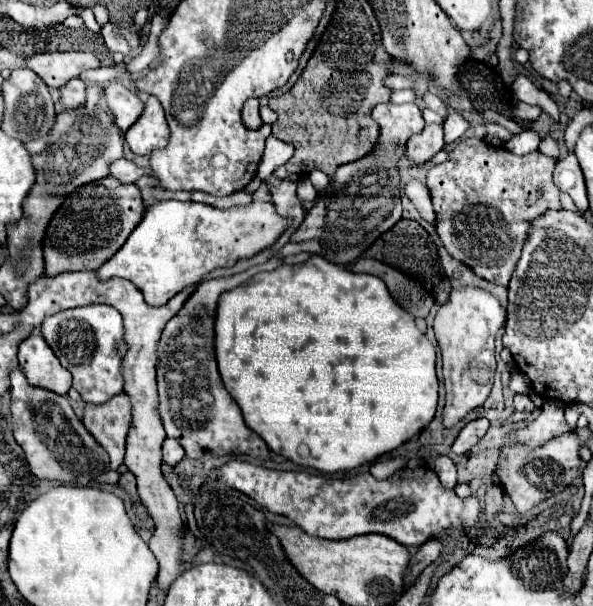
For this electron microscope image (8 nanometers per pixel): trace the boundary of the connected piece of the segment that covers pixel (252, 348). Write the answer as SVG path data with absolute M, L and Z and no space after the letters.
M313 255L309 261L299 265L281 265L277 271L269 273L269 277L271 275L273 279L281 275L281 289L273 287L273 281L265 279L259 281L259 277L255 277L221 295L217 303L217 321L215 321L215 357L225 389L229 391L229 395L233 395L233 399L241 407L245 423L269 445L273 453L283 455L297 465L319 469L323 473L347 471L363 463L371 463L377 457L397 449L435 417L439 397L437 393L439 383L435 375L435 347L417 329L415 319L391 299L385 283L379 277L367 273L353 273L348 266L329 263L321 255Z

